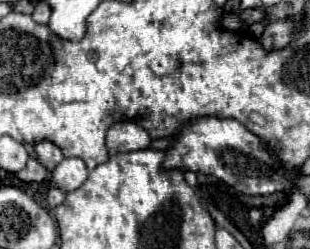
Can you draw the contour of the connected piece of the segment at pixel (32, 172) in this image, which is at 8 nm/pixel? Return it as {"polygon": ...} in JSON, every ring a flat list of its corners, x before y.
{"polygon":[[30,158,28,164,26,164,26,168,20,170,20,172,16,172,16,176,22,182,42,182,44,178,48,178,48,172,46,172,46,168,38,160]]}

